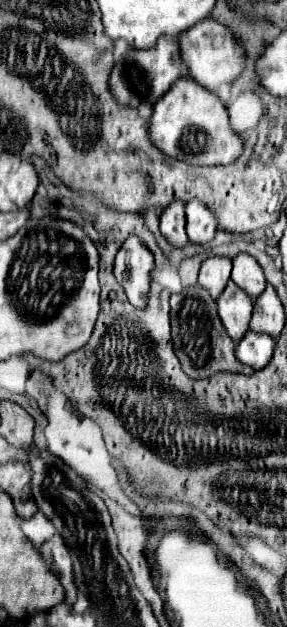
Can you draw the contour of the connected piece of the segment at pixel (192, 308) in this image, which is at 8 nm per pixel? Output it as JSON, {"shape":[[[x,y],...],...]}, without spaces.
{"shape":[[[199,284],[171,296],[171,338],[175,356],[179,358],[183,372],[193,380],[203,380],[217,372],[253,374],[253,368],[237,364],[235,342],[227,336],[219,320],[217,304],[215,300],[211,300],[209,294],[205,294],[205,290]]]}

